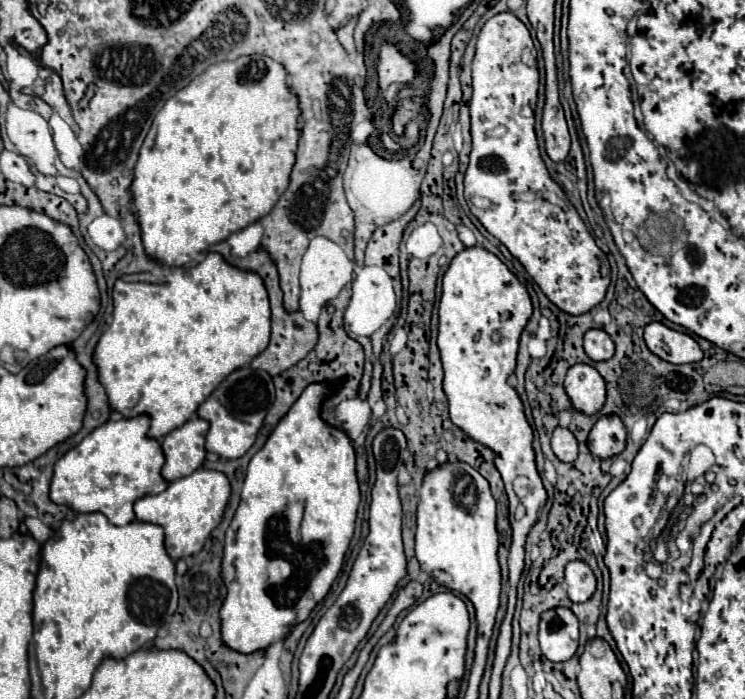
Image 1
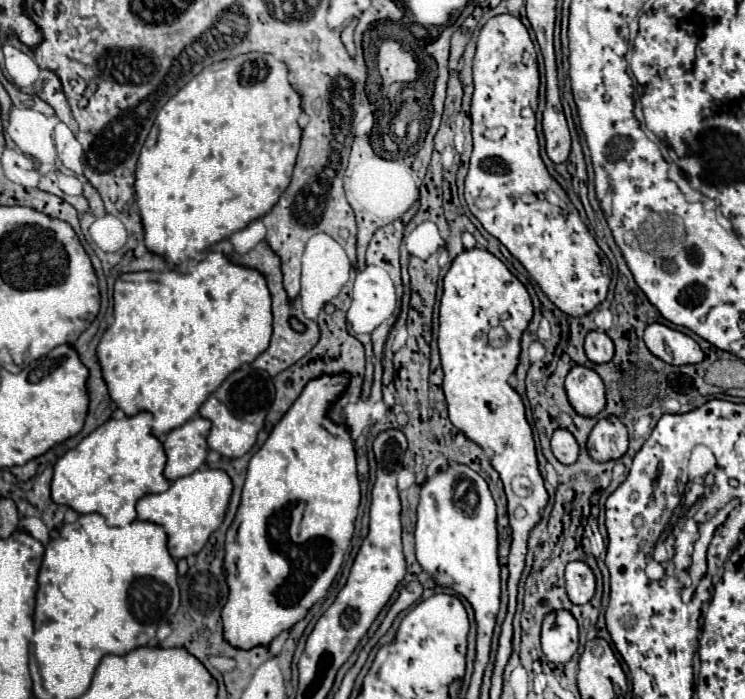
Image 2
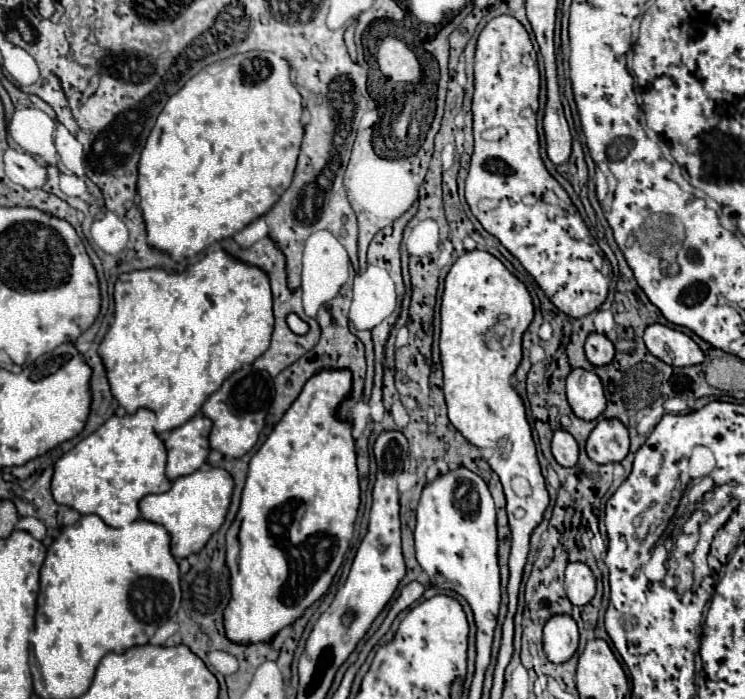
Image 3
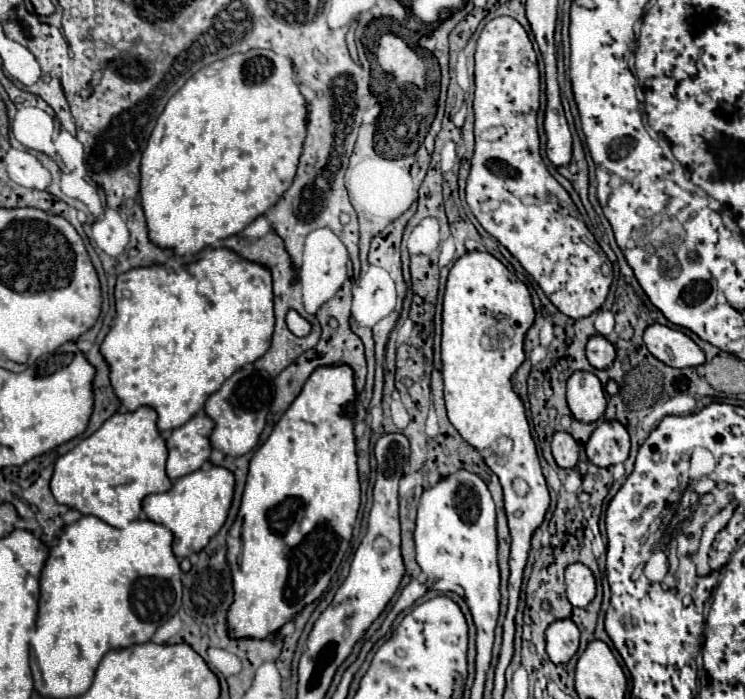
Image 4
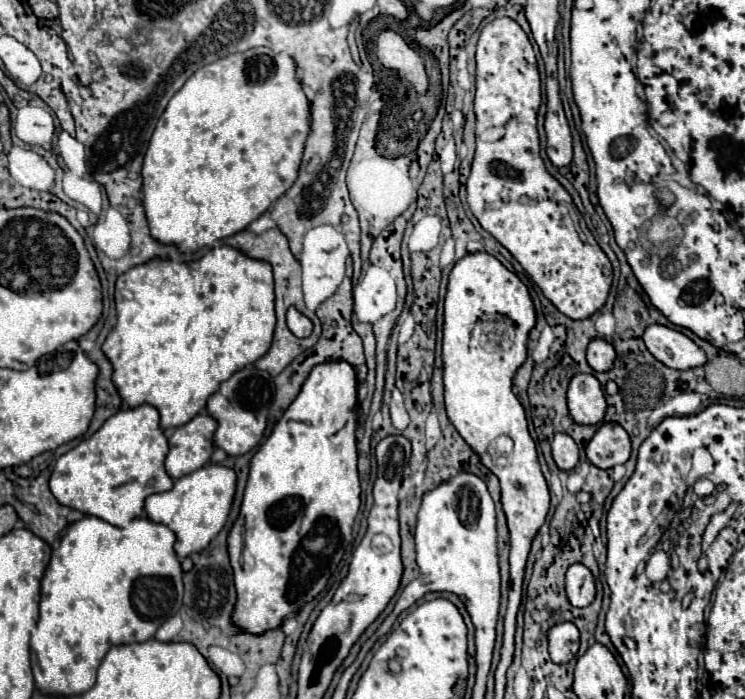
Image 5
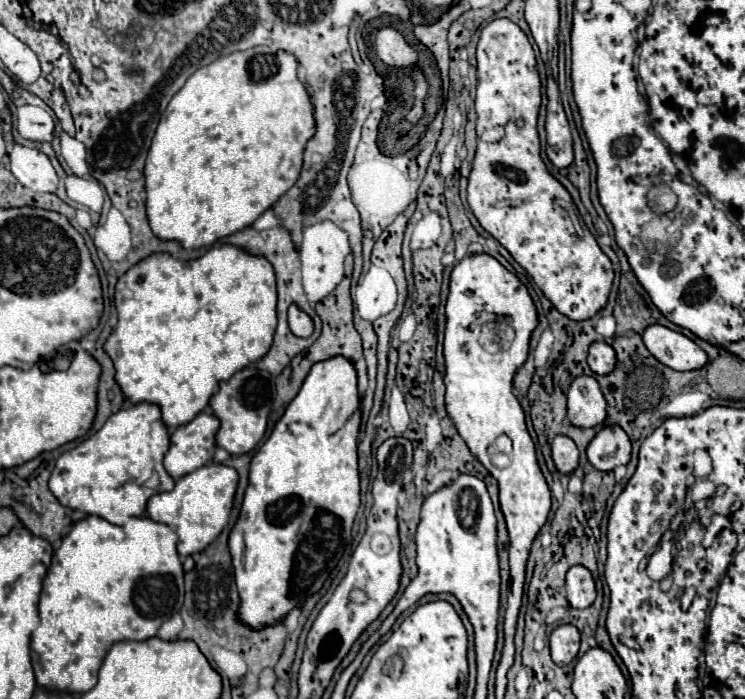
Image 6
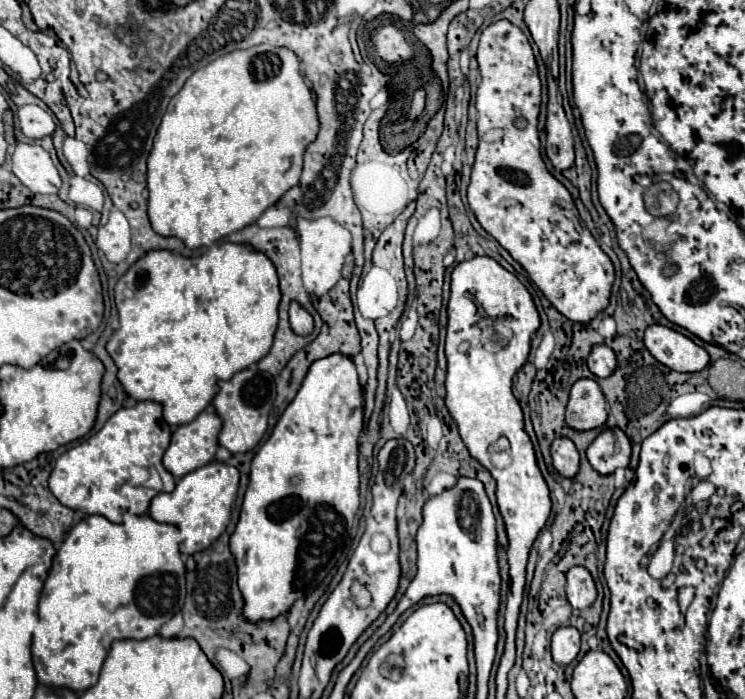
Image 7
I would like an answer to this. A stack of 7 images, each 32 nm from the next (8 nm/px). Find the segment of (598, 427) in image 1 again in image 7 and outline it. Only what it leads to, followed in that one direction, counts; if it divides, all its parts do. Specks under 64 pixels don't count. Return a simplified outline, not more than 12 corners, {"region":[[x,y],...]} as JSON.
{"region":[[604,430],[586,456],[598,474],[630,464],[630,440]]}

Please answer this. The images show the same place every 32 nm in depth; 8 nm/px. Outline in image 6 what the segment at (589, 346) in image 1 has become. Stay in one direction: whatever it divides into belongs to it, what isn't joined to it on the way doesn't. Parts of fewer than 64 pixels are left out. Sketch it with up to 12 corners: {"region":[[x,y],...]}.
{"region":[[606,342],[592,344],[588,366],[598,376],[610,374],[616,354]]}

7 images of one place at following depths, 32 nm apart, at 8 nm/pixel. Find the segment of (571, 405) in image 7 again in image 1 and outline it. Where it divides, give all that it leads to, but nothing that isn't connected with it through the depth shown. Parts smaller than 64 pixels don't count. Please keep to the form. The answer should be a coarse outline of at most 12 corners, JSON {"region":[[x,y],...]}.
{"region":[[572,366],[564,388],[586,416],[606,402],[606,384],[592,366]]}

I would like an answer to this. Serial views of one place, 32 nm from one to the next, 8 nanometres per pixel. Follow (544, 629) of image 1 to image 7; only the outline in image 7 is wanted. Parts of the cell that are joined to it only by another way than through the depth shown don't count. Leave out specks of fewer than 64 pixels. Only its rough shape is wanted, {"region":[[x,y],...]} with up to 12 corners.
{"region":[[562,626],[552,636],[552,658],[568,666],[580,652],[580,632]]}

